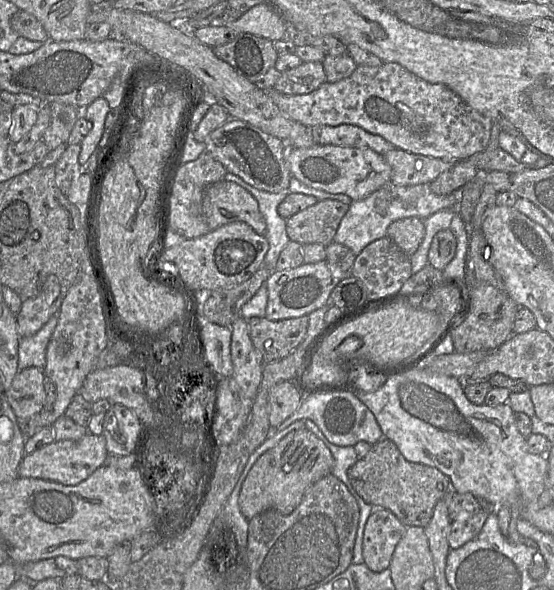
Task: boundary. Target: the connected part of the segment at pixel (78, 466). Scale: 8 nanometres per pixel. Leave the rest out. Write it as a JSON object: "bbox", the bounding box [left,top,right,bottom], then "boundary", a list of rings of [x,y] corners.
{"bbox":[18,432,108,486],"boundary":[[[88,432],[81,439],[54,441],[31,454],[25,454],[18,468],[18,476],[75,486],[86,480],[99,467],[104,465],[107,457],[108,451],[105,437]]]}

